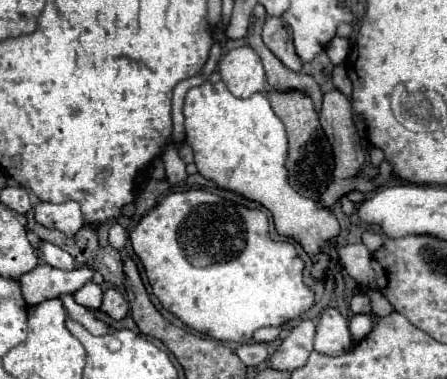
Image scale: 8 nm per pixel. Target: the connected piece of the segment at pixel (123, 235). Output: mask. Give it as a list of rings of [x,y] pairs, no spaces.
[[[113,224],[111,230],[109,230],[109,242],[111,242],[113,248],[121,250],[125,246],[125,242],[127,242],[127,232],[119,224]]]

